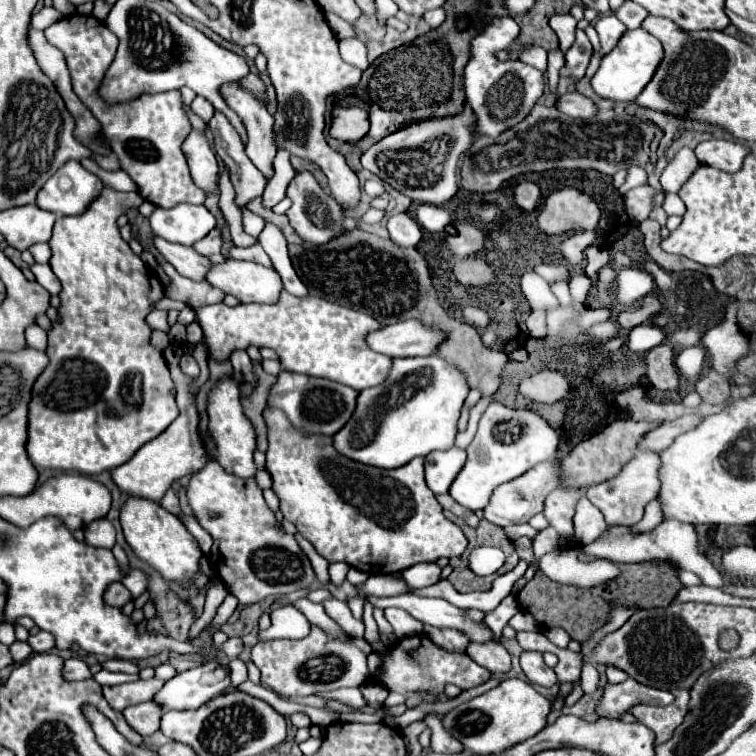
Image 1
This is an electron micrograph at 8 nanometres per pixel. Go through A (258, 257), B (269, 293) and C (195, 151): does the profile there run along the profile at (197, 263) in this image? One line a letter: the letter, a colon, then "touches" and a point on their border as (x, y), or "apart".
A: apart
B: touches (206, 271)
C: apart

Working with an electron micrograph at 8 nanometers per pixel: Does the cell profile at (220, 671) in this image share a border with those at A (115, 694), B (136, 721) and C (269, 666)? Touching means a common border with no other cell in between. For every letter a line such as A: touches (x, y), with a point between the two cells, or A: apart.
A: touches (157, 691)
B: touches (157, 705)
C: apart

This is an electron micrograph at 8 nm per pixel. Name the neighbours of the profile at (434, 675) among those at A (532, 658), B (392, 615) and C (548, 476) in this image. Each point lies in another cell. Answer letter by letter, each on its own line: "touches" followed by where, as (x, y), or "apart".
A: apart
B: touches (409, 636)
C: apart

